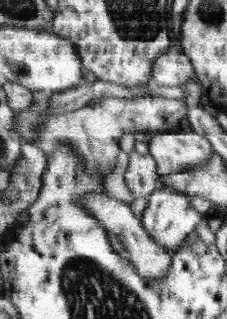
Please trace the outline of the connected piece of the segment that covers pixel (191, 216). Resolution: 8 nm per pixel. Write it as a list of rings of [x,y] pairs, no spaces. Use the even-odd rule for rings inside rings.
[[[158,184],[141,216],[154,240],[172,250],[179,250],[178,246],[197,230],[205,217],[194,210],[186,193],[162,184]]]

